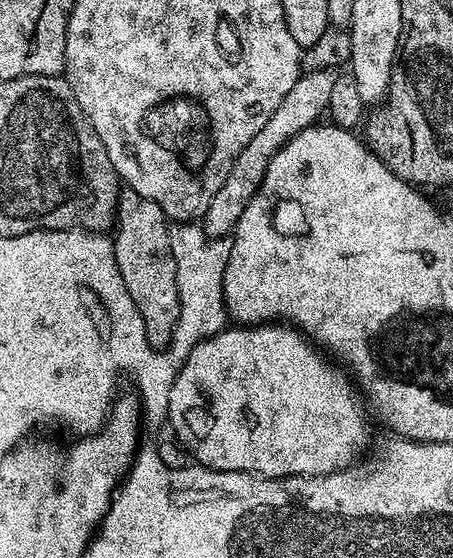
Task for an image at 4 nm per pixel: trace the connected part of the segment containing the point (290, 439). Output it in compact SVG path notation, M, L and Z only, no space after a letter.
M272 322L270 324L256 324L254 326L228 326L222 332L218 332L215 336L210 336L208 340L202 340L197 347L189 354L189 358L181 366L181 370L177 374L177 378L173 382L173 390L169 394L169 410L167 411L167 420L173 431L174 439L178 440L188 453L193 457L196 465L204 468L212 468L215 472L254 472L256 476L268 476L270 480L279 480L282 476L328 476L334 472L342 472L354 465L355 448L363 448L367 444L367 439L371 436L371 428L367 425L367 416L369 420L369 412L365 407L365 401L356 385L353 383L352 377L348 375L342 367L336 366L316 345L312 344L300 329L294 326L288 326L283 322Z

